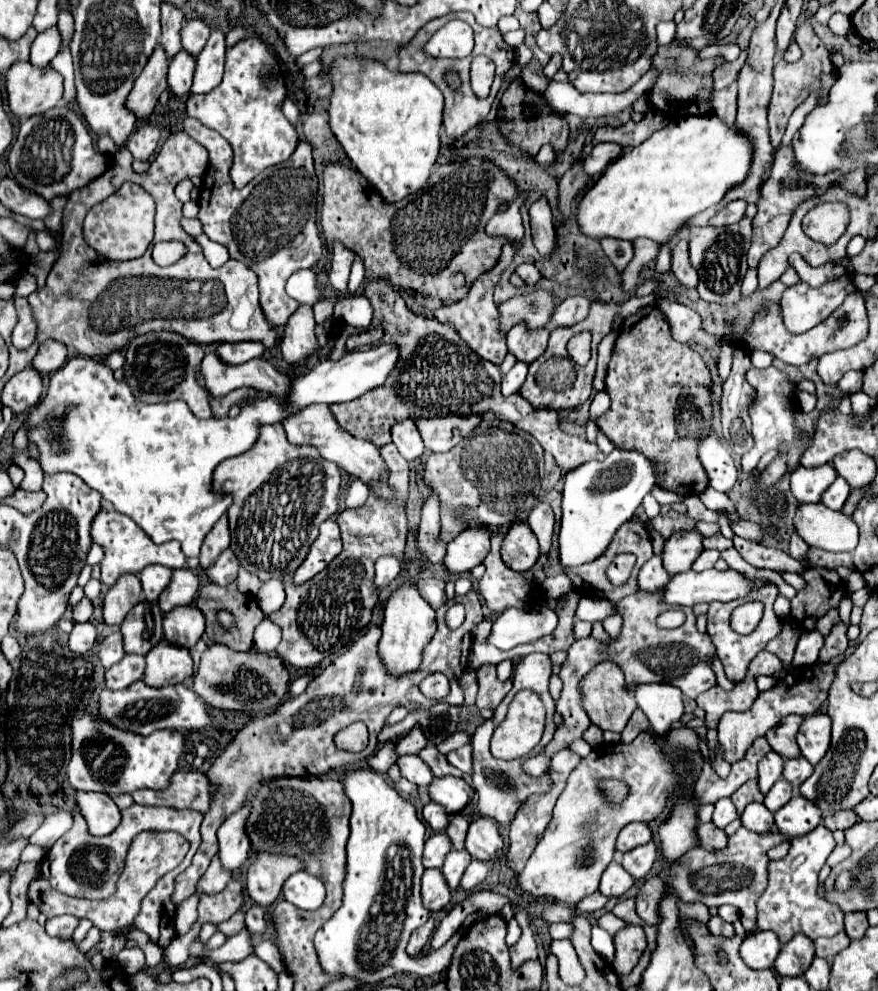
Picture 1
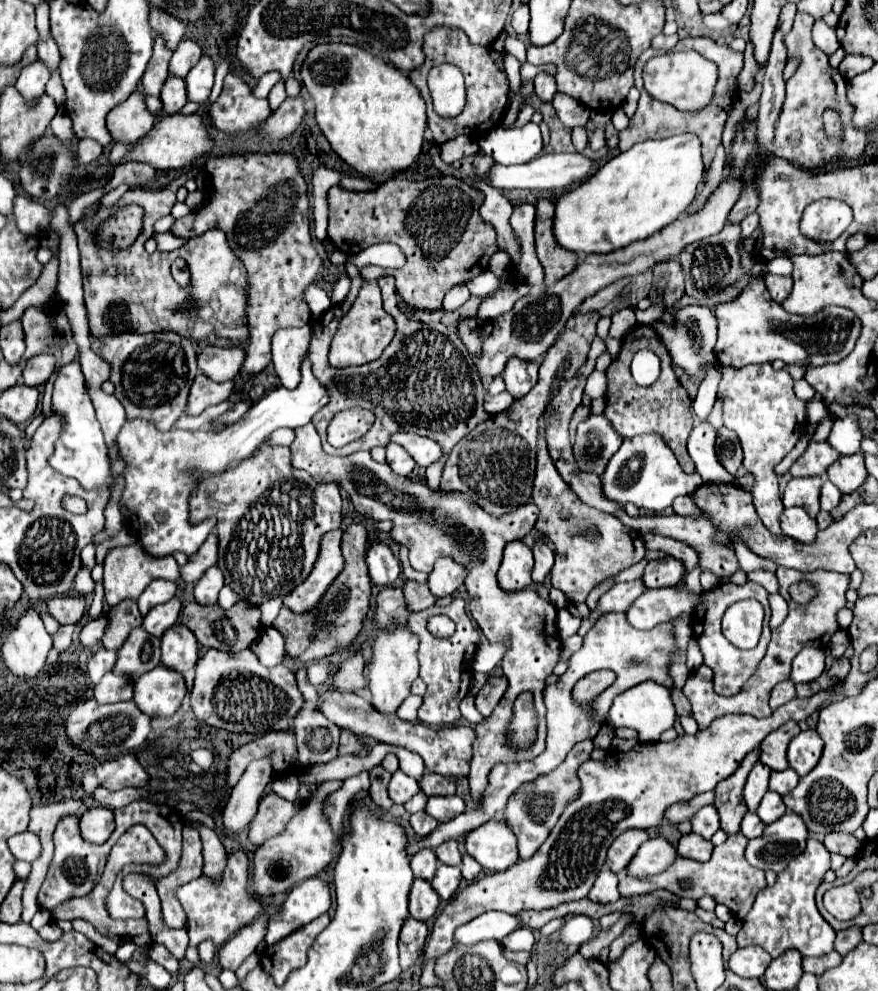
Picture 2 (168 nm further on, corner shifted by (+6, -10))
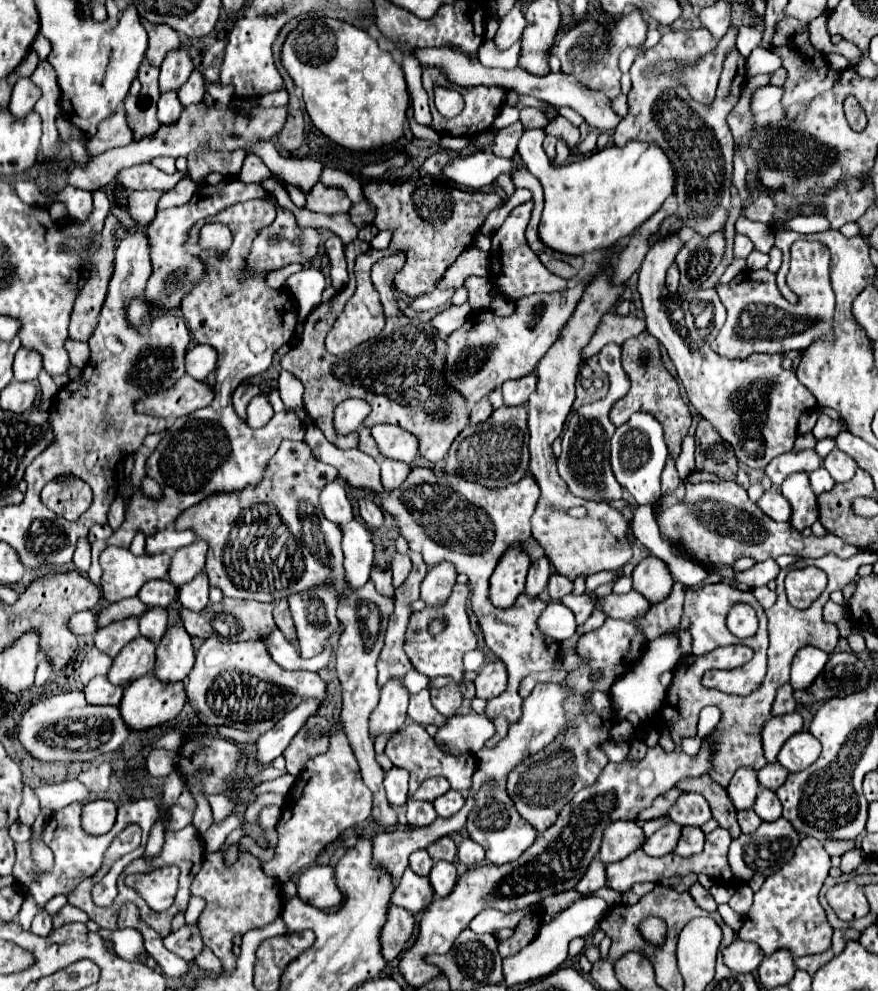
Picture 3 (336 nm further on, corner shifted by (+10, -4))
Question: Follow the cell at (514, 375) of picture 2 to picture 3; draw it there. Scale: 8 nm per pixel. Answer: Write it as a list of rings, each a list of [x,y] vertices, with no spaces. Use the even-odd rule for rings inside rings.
[[[530,373],[528,377],[522,379],[512,379],[502,385],[502,397],[504,405],[514,407],[514,405],[524,405],[528,403],[528,397],[536,391],[536,375]]]

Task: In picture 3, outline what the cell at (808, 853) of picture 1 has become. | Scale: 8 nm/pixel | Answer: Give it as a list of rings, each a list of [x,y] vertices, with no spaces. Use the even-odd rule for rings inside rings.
[[[806,837],[798,843],[794,857],[776,873],[766,877],[762,889],[754,893],[754,903],[744,917],[738,937],[760,945],[764,955],[772,955],[778,949],[788,949],[794,957],[824,953],[830,949],[834,929],[826,919],[826,911],[818,901],[822,883],[828,877],[832,863],[822,843]]]

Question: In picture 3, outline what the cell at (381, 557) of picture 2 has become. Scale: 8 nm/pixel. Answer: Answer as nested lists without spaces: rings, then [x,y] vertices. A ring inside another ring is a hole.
[[[368,495],[366,497],[360,497],[358,499],[358,505],[360,505],[360,517],[364,519],[366,525],[370,525],[370,527],[382,525],[382,521],[384,521],[382,509]]]

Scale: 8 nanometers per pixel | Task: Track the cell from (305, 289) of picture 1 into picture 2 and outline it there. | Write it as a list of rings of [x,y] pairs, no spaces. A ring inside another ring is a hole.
[[[308,285],[304,289],[304,303],[308,305],[312,317],[316,317],[316,319],[320,315],[324,315],[324,311],[328,311],[332,307],[328,293],[324,289],[320,289],[318,285]]]

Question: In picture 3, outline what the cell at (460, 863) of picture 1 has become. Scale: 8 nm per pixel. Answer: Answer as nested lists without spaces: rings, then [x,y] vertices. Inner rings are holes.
[[[436,861],[430,873],[430,883],[438,897],[450,895],[450,891],[456,885],[456,867],[448,861]]]

